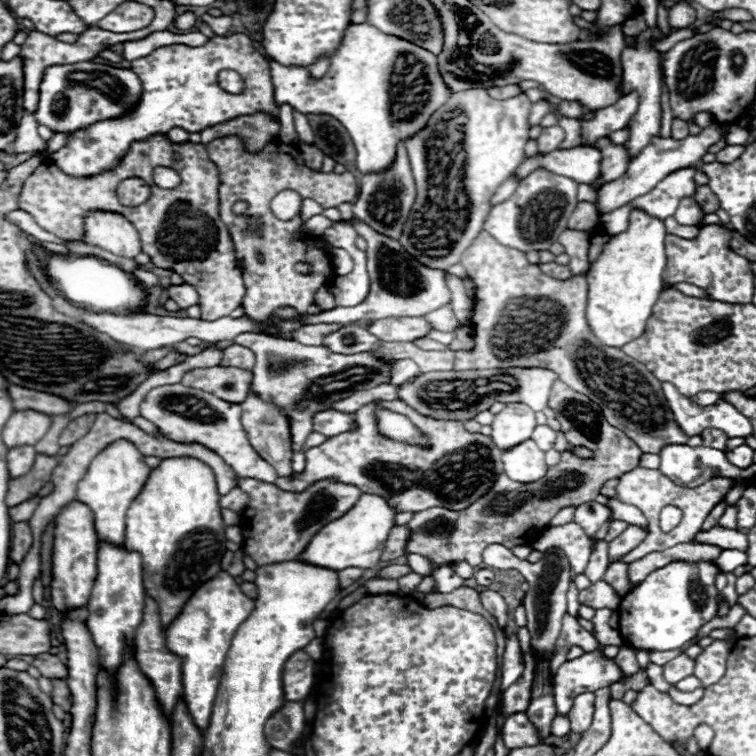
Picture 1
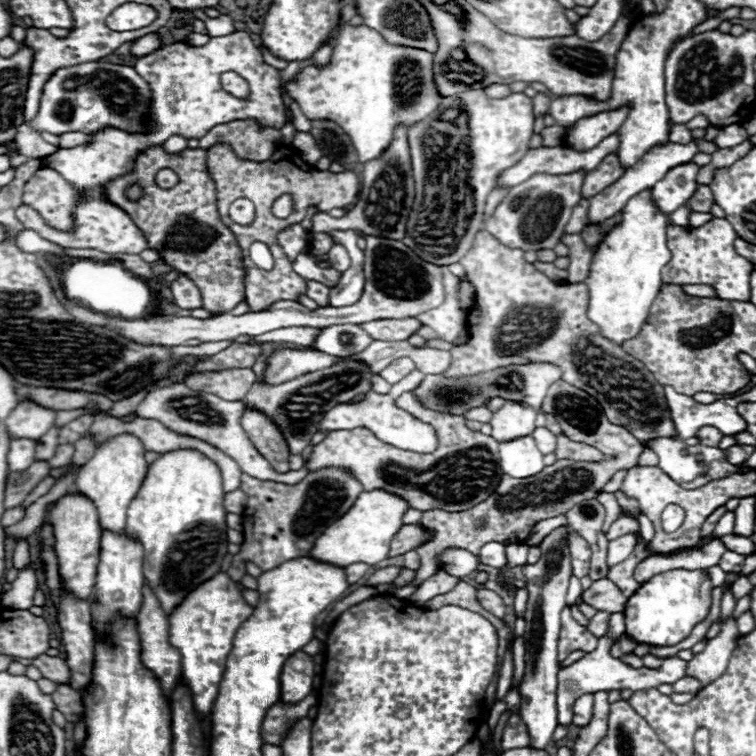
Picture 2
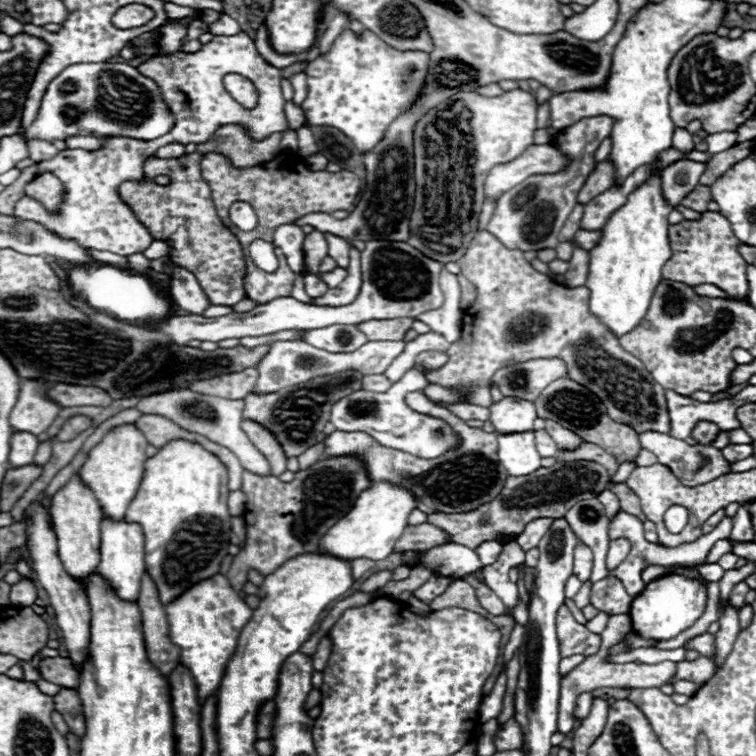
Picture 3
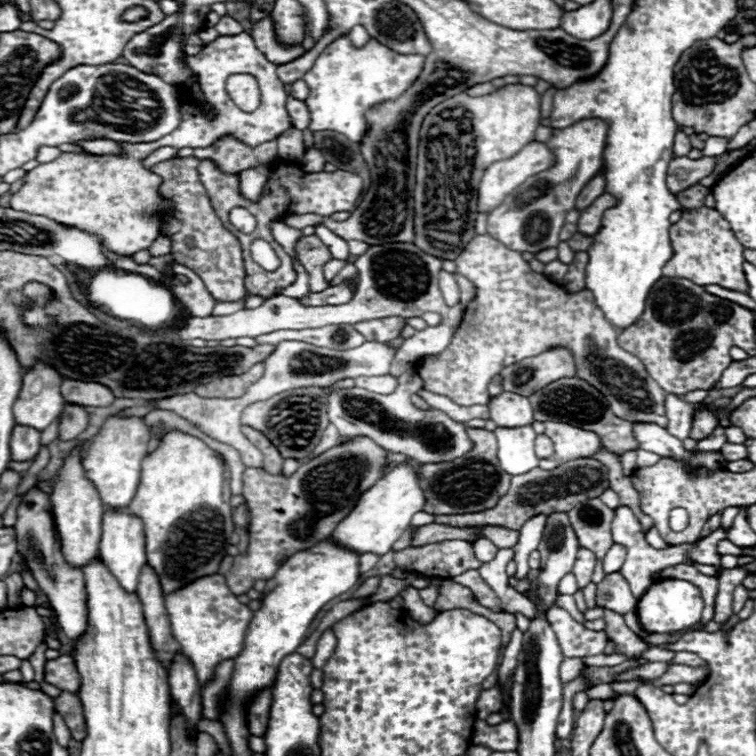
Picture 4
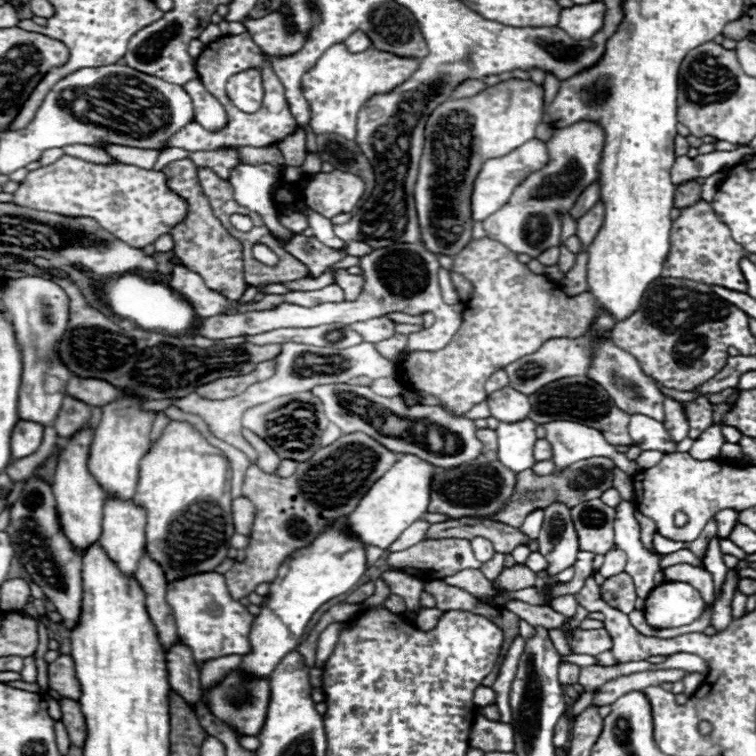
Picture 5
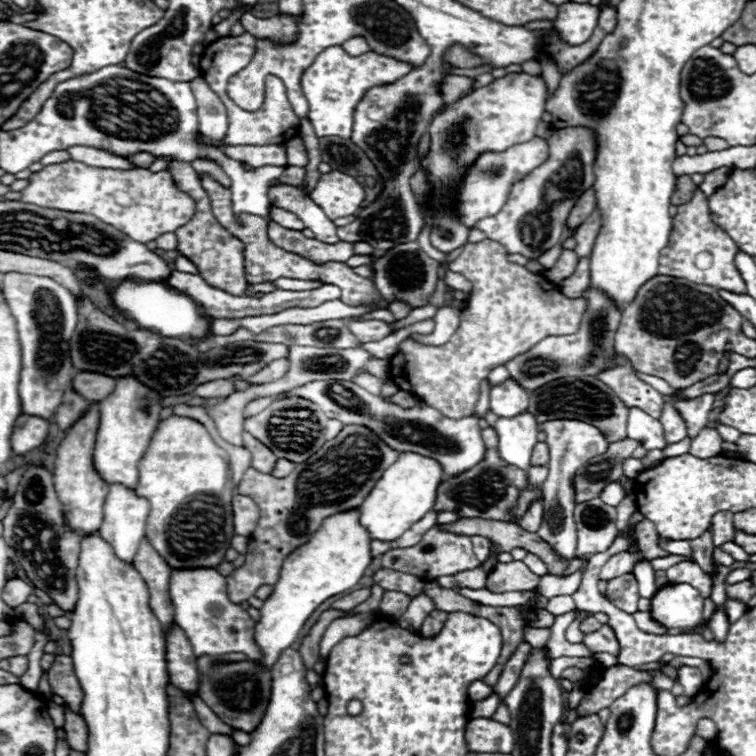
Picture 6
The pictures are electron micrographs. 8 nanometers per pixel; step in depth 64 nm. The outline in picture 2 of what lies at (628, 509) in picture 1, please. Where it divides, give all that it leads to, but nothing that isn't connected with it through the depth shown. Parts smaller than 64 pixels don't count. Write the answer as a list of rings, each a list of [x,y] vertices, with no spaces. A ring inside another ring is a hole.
[[[640,512],[638,516],[634,516],[636,520],[638,520],[638,524],[640,524],[640,534],[642,534],[642,538],[644,540],[650,540],[652,536],[654,536],[654,526],[652,526],[652,522]]]

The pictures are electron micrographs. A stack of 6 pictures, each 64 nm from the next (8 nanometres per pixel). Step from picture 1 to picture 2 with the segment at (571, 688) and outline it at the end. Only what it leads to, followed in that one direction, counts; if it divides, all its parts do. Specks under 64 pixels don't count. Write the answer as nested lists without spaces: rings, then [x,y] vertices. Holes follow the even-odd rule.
[[[612,614],[610,616],[610,632],[606,638],[600,638],[598,648],[594,652],[584,654],[584,658],[580,658],[578,662],[560,668],[558,670],[558,692],[556,692],[556,702],[558,702],[558,722],[564,726],[572,724],[572,706],[574,700],[586,692],[598,692],[598,690],[614,690],[614,688],[628,688],[632,692],[636,690],[644,690],[644,688],[656,688],[658,684],[674,684],[676,680],[686,676],[686,668],[688,662],[680,660],[680,658],[668,658],[662,662],[662,666],[658,670],[650,670],[650,668],[630,668],[626,664],[622,664],[618,658],[610,656],[610,646],[614,644],[614,636],[622,636],[624,634],[624,614]]]

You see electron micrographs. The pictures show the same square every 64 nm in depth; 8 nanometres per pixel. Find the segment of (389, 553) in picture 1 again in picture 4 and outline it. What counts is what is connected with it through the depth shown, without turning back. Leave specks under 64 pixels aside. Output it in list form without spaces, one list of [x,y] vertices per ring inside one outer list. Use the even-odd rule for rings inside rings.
[[[426,524],[420,526],[418,532],[412,538],[410,546],[426,546],[426,544],[436,544],[436,542],[446,542],[446,540],[470,540],[474,536],[474,530],[470,528],[452,528],[452,526],[440,526],[440,524]]]

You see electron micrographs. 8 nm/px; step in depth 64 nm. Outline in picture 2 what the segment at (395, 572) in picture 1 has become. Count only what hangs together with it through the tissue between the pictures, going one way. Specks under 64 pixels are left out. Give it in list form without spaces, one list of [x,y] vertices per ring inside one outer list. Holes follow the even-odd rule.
[[[388,566],[388,568],[380,568],[376,570],[370,578],[368,578],[368,586],[374,584],[386,584],[386,582],[394,582],[394,578],[400,574],[400,566]]]

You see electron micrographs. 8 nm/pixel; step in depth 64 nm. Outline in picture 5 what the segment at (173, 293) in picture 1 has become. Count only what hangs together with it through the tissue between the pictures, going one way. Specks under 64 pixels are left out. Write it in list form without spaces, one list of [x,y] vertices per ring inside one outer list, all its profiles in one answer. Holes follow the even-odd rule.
[[[180,264],[174,266],[168,286],[192,304],[198,318],[222,314],[222,310],[230,304],[230,300],[226,300],[222,294],[212,292],[196,272]]]

